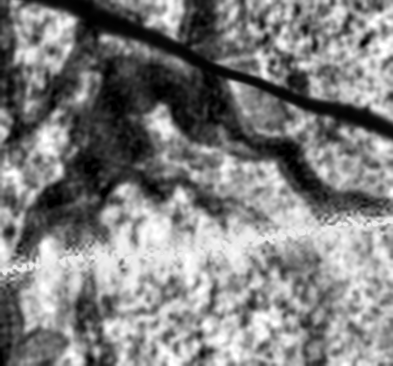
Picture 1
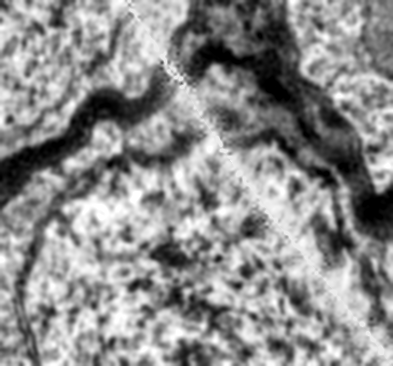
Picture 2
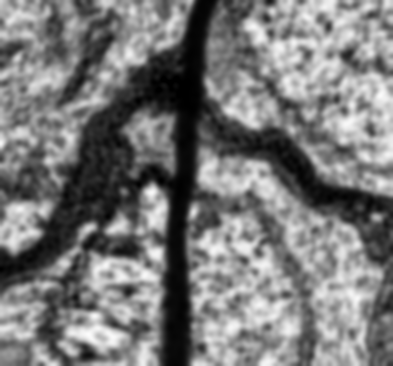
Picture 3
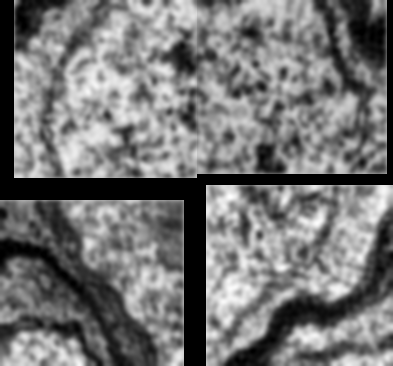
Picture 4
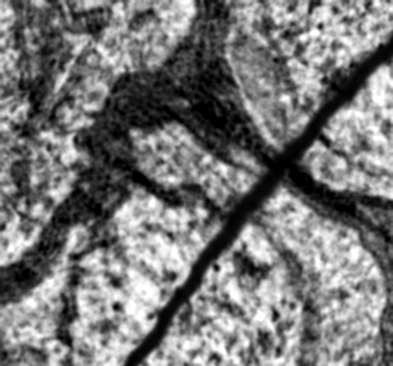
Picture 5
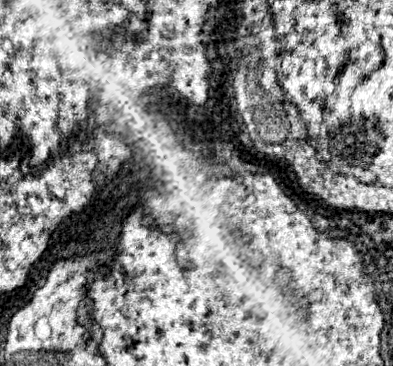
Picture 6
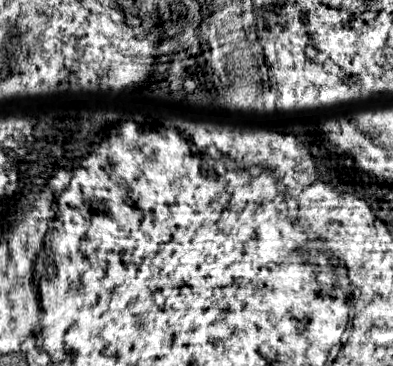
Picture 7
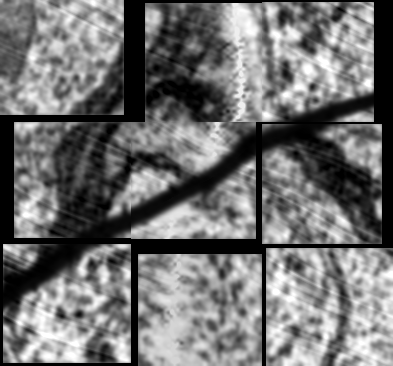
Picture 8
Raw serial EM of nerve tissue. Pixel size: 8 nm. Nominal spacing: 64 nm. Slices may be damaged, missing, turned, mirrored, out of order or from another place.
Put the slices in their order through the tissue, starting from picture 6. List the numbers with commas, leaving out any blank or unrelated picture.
6, 1, 5, 3, 7, 8, 4, 2

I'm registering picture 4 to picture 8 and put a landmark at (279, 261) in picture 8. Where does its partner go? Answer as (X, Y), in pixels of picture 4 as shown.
(119, 94)

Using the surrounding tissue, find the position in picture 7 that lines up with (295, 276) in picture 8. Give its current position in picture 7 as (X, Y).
(299, 271)

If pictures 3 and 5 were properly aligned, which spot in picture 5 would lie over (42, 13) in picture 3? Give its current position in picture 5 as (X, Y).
(12, 23)

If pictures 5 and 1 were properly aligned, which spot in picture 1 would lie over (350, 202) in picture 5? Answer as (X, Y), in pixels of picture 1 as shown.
(354, 201)

